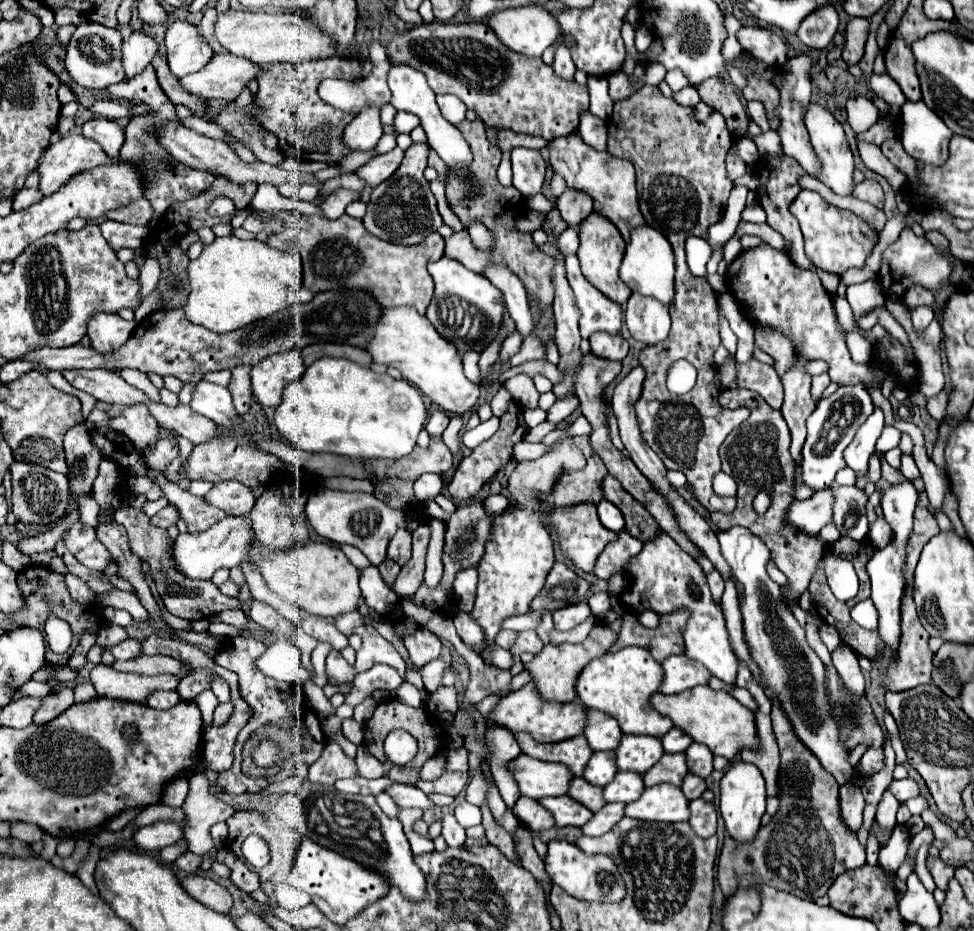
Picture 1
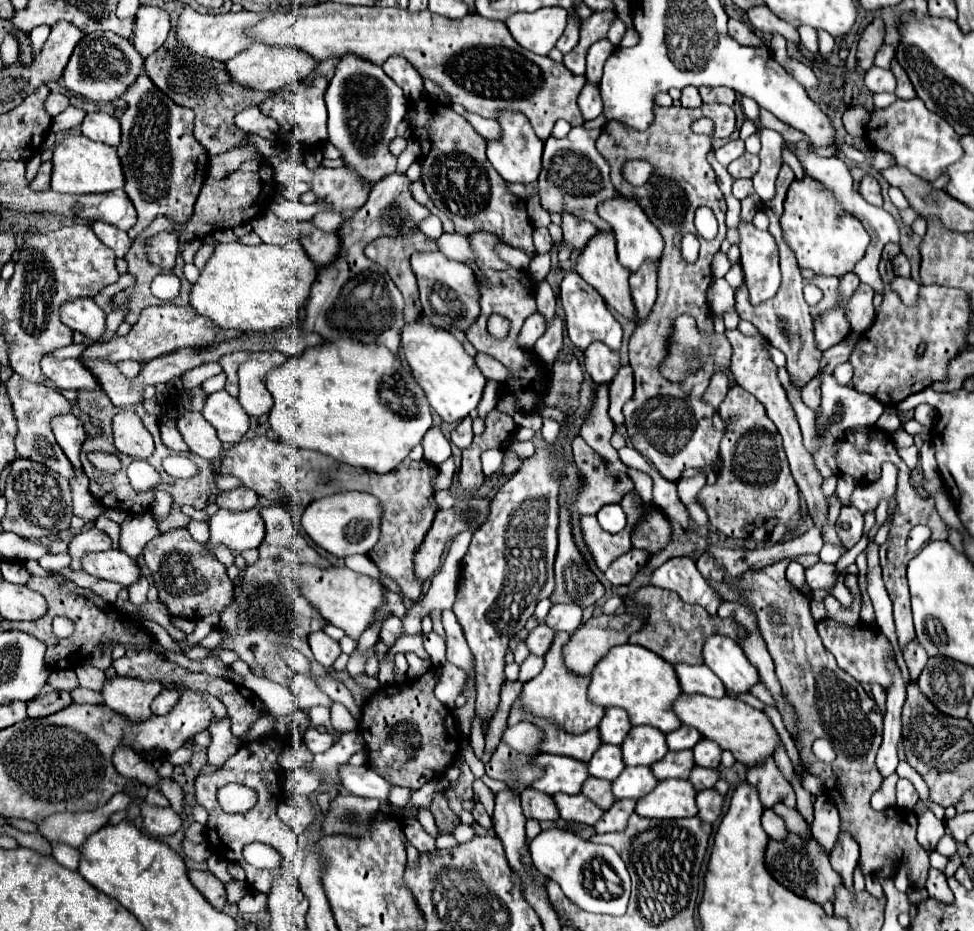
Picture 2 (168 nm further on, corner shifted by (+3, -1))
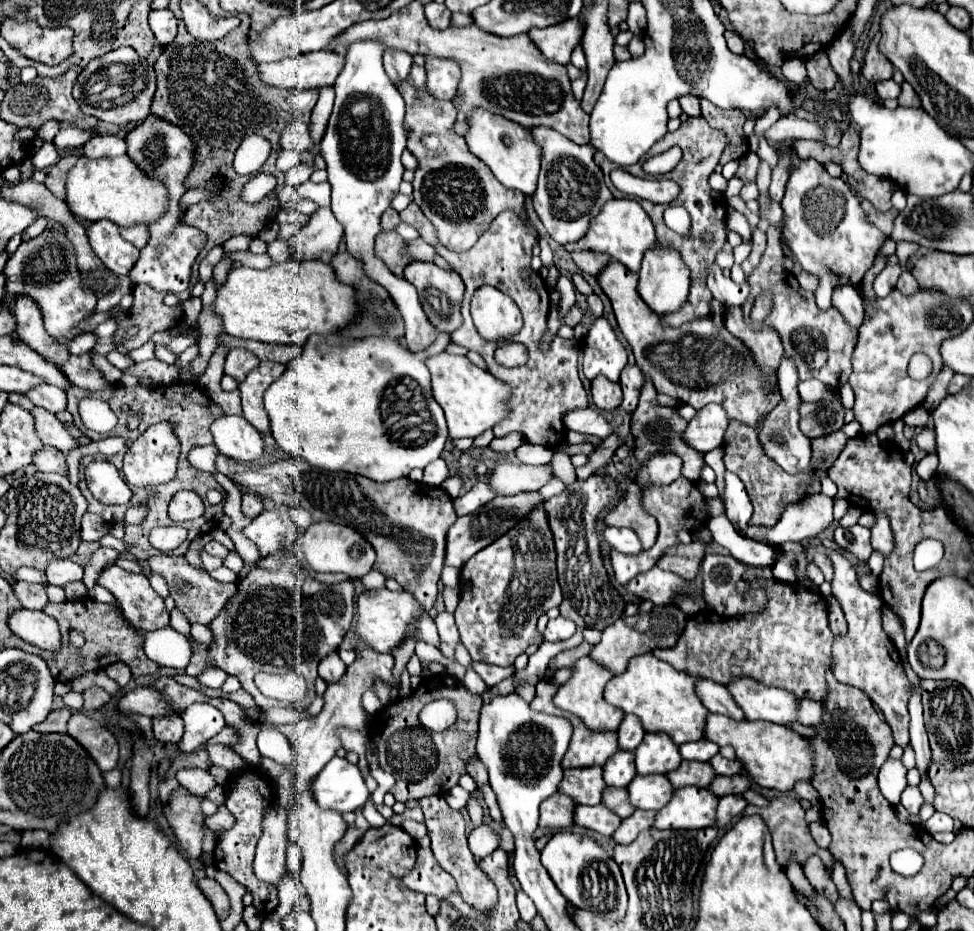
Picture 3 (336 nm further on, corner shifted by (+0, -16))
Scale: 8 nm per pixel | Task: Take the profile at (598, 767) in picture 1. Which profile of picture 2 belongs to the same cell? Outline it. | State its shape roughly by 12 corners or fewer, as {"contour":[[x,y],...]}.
{"contour":[[603,743],[589,761],[593,777],[615,781],[625,769],[619,745]]}

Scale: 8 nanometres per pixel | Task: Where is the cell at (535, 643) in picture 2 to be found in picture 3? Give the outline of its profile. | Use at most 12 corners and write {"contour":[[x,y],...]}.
{"contour":[[588,642],[564,650],[550,660],[550,670],[570,668],[592,650]]}

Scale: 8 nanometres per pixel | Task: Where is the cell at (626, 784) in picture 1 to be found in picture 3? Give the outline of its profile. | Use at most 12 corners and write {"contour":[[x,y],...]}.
{"contour":[[636,776],[628,800],[660,810],[672,796],[666,776]]}

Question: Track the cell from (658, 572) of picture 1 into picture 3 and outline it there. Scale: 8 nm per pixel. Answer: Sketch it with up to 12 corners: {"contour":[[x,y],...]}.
{"contour":[[750,678],[726,684],[746,720],[796,722],[798,698]]}

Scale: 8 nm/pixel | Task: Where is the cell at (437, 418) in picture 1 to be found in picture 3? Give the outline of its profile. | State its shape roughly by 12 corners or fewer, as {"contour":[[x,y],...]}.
{"contour":[[442,458],[424,468],[422,482],[438,488],[448,478]]}

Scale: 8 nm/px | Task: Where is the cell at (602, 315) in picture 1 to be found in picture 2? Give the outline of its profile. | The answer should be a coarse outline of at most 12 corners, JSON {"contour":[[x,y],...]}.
{"contour":[[575,271],[559,295],[567,333],[585,351],[621,349],[621,325]]}

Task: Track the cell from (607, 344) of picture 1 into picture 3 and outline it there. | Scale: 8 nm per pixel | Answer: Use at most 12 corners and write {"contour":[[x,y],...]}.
{"contour":[[606,376],[592,380],[592,400],[600,410],[622,402],[622,388]]}

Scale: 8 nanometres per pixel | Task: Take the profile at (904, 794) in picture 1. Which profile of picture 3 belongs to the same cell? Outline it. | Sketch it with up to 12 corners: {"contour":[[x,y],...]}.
{"contour":[[916,786],[902,792],[900,804],[916,816],[924,798]]}

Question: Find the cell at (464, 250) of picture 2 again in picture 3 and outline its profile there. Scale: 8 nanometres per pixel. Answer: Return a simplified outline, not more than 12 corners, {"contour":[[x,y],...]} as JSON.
{"contour":[[424,240],[406,242],[406,252],[418,261],[434,262],[436,248]]}

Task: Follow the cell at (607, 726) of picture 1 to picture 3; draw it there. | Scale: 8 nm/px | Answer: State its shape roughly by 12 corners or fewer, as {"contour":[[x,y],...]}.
{"contour":[[636,716],[618,726],[618,748],[632,752],[644,738]]}

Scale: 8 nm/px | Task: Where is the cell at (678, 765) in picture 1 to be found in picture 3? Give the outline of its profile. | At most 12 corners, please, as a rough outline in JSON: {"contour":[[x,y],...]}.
{"contour":[[688,762],[666,774],[672,788],[706,788],[716,774],[708,762]]}

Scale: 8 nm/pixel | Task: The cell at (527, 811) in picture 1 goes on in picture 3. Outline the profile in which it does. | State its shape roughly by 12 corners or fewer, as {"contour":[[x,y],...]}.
{"contour":[[554,794],[542,802],[538,826],[562,832],[572,826],[574,800]]}

